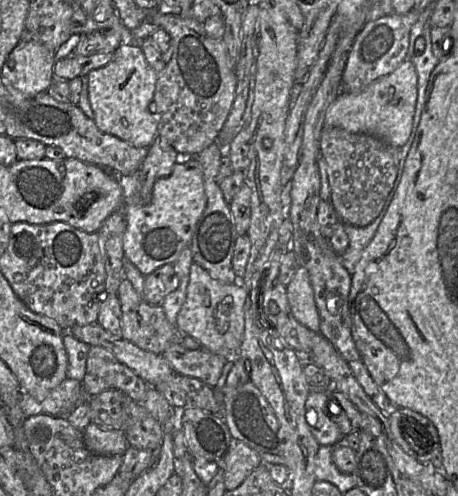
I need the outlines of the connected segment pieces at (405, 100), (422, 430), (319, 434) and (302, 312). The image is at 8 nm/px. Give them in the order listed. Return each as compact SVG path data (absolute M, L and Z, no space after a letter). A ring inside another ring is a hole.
M405 60L392 73L383 76L358 93L341 92L326 111L324 127L339 127L351 133L366 133L384 140L395 148L401 148L408 140L417 101L417 72L413 63Z
M398 408L397 412L399 430L415 452L427 454L440 448L438 431L428 418L409 408Z
M310 392L307 398L306 422L320 446L335 446L345 443L345 437L338 424L327 415L329 397L324 392Z
M300 266L286 286L287 298L293 317L314 332L320 330L320 316L308 271Z

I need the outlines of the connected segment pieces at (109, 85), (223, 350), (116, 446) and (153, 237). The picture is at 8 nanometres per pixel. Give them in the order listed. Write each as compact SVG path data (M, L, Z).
M120 45L107 65L87 75L89 102L98 129L135 147L150 147L158 135L157 118L150 106L157 79L140 46Z
M193 262L190 267L187 296L181 310L178 313L176 326L181 333L190 336L200 342L203 348L235 361L239 356L239 350L244 337L244 304L246 290L240 283L224 284L212 278L209 273L197 263Z
M90 423L83 431L86 447L99 455L123 455L129 447L122 430L103 429Z
M185 157L174 165L169 176L155 182L149 204L126 200L123 238L125 260L134 264L144 276L165 264L174 264L183 249L191 245L196 224L206 205L202 166L196 157Z

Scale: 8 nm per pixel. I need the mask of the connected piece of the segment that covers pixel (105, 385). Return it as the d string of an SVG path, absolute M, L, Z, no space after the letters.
M90 346L82 384L88 398L109 389L119 389L138 404L144 403L150 387L132 369L118 361L111 351L101 346Z

